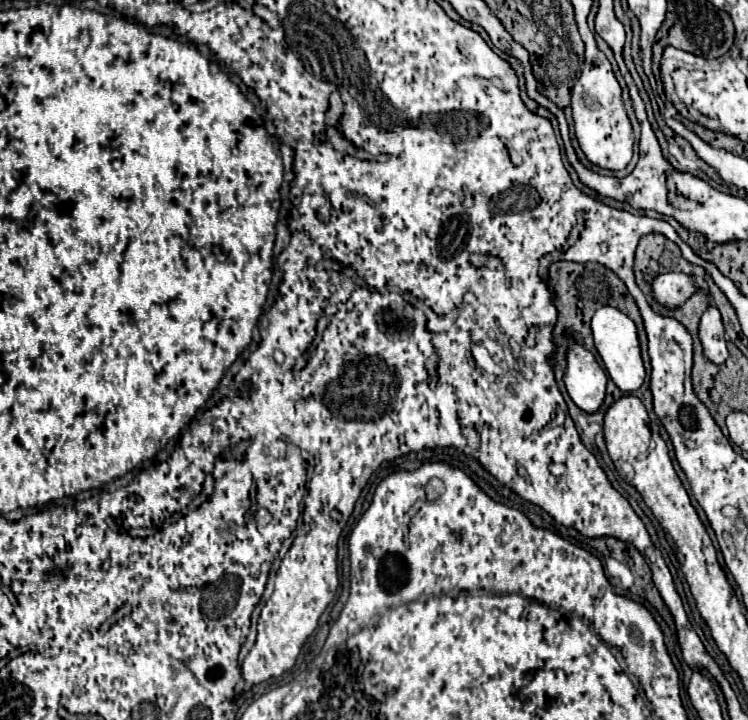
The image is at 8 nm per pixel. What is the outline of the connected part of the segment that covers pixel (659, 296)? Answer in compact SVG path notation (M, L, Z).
M682 272L658 274L650 280L650 288L654 300L664 308L678 308L696 292L696 288L690 284L690 276Z

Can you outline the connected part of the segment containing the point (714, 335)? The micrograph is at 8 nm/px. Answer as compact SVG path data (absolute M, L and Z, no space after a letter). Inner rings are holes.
M708 306L708 310L702 314L698 324L698 338L702 342L704 356L714 364L724 364L724 360L728 358L728 350L724 340L722 318L716 306Z

